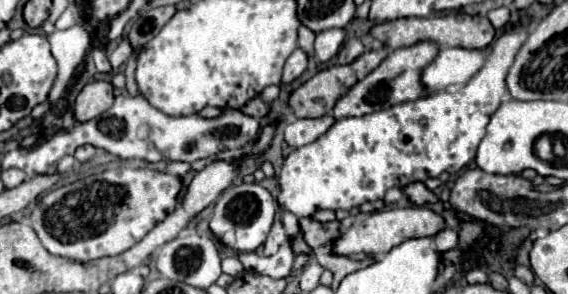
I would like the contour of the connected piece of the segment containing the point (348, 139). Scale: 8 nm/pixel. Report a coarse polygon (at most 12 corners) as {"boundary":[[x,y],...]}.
{"boundary":[[527,22],[439,90],[337,120],[279,172],[297,218],[471,164]]}

